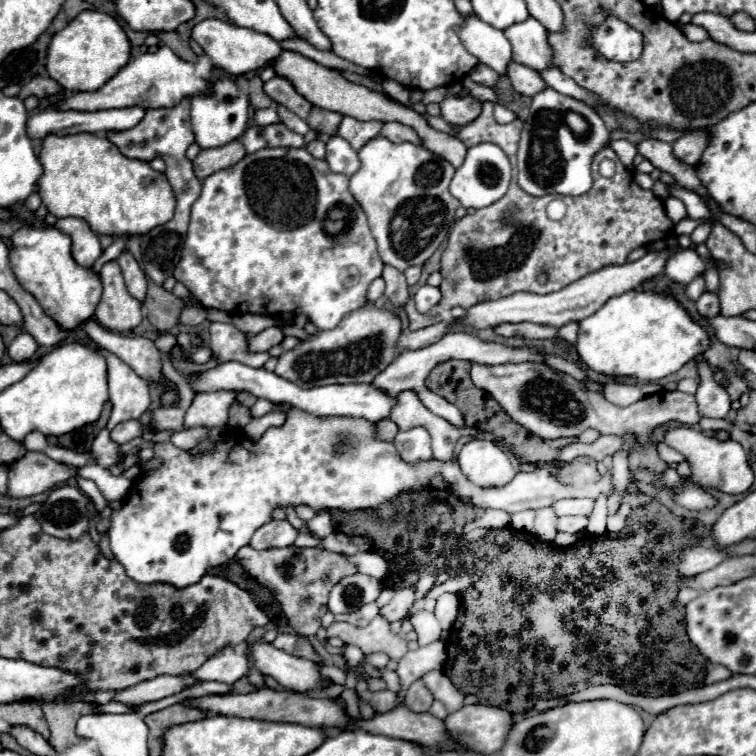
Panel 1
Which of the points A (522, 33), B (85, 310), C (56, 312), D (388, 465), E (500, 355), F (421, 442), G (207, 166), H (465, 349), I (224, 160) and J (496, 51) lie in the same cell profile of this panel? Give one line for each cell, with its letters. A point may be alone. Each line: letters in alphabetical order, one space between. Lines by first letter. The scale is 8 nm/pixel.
A
B C
D
E H
F
G I
J

